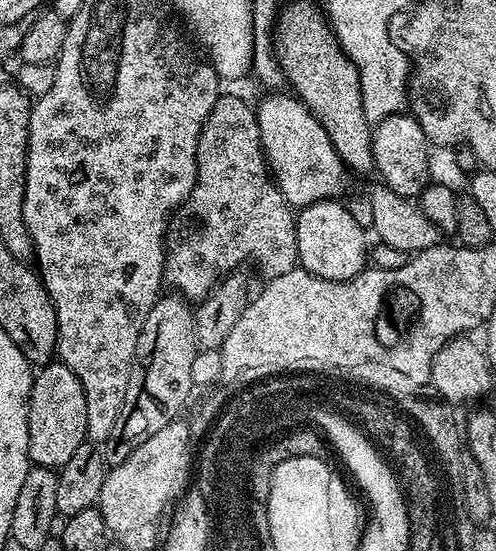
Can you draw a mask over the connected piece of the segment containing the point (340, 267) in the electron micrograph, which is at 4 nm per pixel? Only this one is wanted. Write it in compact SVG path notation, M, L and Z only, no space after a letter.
M324 200L314 202L302 207L298 211L295 220L295 231L297 232L297 248L299 249L298 265L308 270L313 276L321 276L325 280L337 280L344 282L353 276L357 276L369 262L369 241L368 235L357 224L347 211L346 205L339 200Z

